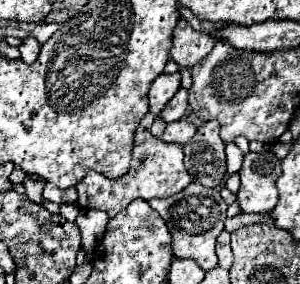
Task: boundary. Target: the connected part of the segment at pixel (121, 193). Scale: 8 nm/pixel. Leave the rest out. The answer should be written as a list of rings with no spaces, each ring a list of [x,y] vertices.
[[[146,113],[144,119],[140,121],[138,129],[136,129],[136,137],[134,137],[134,151],[132,151],[132,169],[130,173],[126,173],[124,177],[120,179],[106,179],[106,177],[100,177],[98,173],[92,173],[88,171],[88,177],[84,177],[84,181],[80,181],[80,185],[76,185],[78,189],[78,203],[80,207],[84,209],[100,209],[100,211],[106,211],[108,217],[116,217],[122,209],[126,209],[134,199],[152,199],[152,197],[170,197],[174,193],[180,193],[184,187],[188,187],[188,183],[192,183],[192,177],[188,175],[182,159],[184,159],[184,153],[182,153],[182,147],[180,145],[166,145],[162,139],[158,137],[152,137],[150,133],[150,127],[152,127],[152,121],[154,121],[154,115],[152,113]]]

